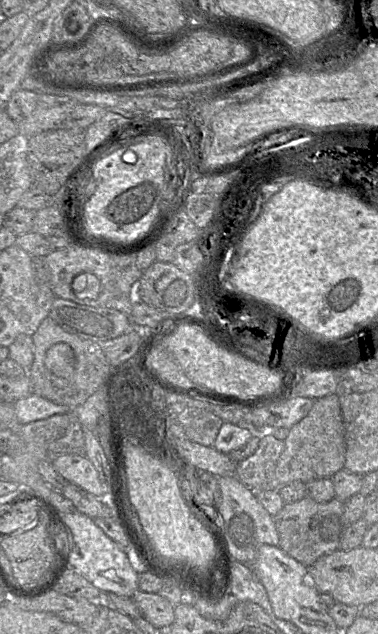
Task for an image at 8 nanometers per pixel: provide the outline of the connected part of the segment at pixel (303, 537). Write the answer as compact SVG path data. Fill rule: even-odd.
M305 496L294 503L284 504L273 519L279 547L305 566L311 566L321 556L340 549L341 537L345 531L345 517L344 502L337 498L320 503Z

